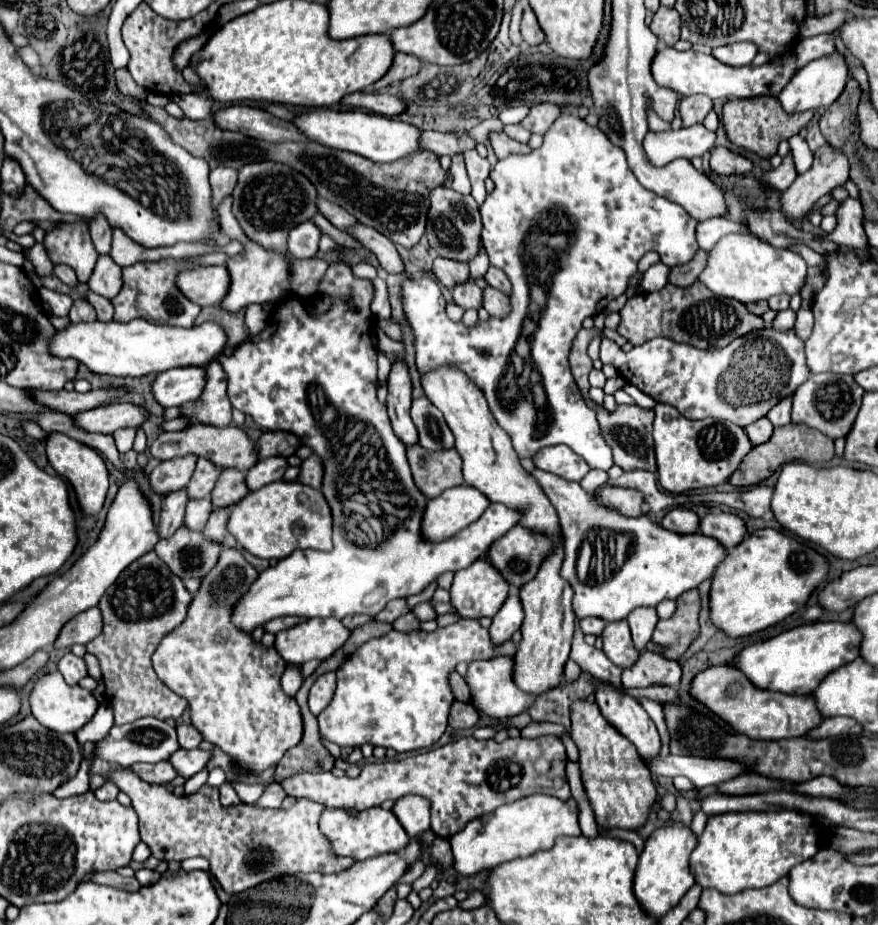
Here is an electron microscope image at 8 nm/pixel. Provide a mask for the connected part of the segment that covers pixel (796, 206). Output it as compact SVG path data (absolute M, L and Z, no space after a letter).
M824 144L820 146L816 152L814 152L814 164L808 172L804 174L798 174L798 178L792 182L792 186L782 194L782 210L788 218L792 220L802 220L806 210L810 210L824 194L832 192L836 186L844 186L844 182L848 180L848 170L850 170L850 164L848 164L848 158L842 150L830 146L830 144Z

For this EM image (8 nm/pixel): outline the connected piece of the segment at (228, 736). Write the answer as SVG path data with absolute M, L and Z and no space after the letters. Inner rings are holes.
M224 548L220 554L218 564L204 576L200 590L196 592L188 616L182 622L180 628L176 628L164 642L158 646L158 650L152 656L154 670L158 678L176 694L184 696L190 702L192 712L192 724L204 740L212 742L216 748L226 752L232 758L232 764L236 770L244 774L262 774L266 768L276 766L284 752L292 746L296 746L302 738L302 718L300 708L296 700L282 692L280 688L280 676L286 670L286 662L274 648L264 648L262 644L252 642L248 634L242 634L242 630L234 628L230 622L230 610L232 604L246 592L246 588L258 578L256 568L244 558L242 550L238 548ZM222 644L232 644L230 652L222 654Z

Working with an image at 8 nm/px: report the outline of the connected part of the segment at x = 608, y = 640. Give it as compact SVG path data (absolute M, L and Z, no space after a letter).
M626 620L606 624L602 638L604 638L604 654L616 666L630 668L638 660L640 652L632 644L632 636L630 636L630 628L628 628Z

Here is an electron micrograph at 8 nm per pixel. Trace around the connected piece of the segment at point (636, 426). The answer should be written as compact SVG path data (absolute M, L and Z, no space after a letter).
M592 402L590 408L596 410L598 422L602 426L602 436L606 436L608 446L614 454L614 464L618 464L622 470L648 470L656 472L656 458L654 458L654 442L652 442L652 424L654 424L654 410L640 408L636 404L632 406L618 406L616 412L604 412L598 410Z

